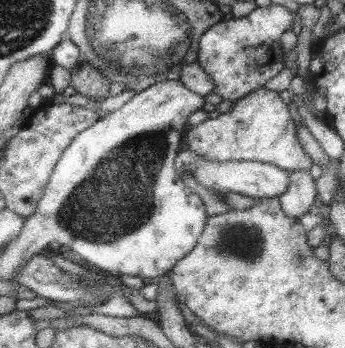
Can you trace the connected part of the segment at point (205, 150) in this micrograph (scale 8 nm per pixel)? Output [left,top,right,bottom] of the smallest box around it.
[183,87,313,170]

